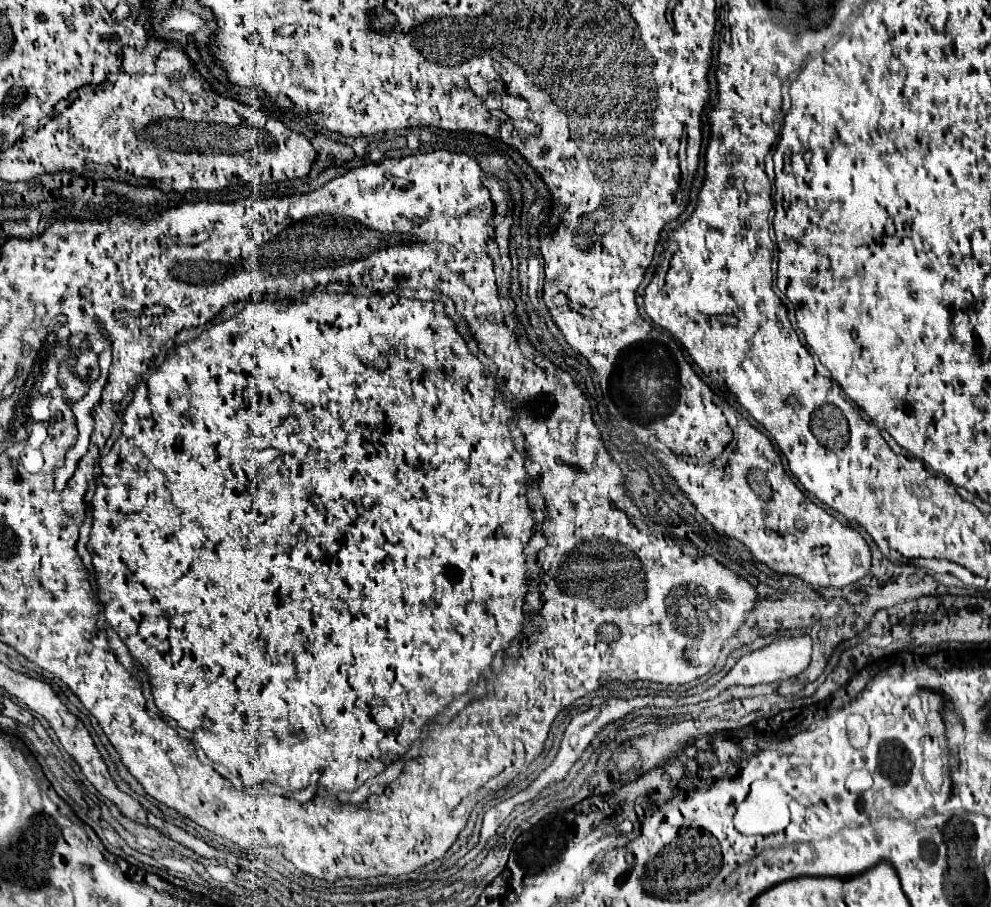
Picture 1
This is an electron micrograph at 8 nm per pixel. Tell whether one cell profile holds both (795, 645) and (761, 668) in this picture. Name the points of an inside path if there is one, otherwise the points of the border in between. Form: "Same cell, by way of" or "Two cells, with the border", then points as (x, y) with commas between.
Same cell, by way of (780, 662)

